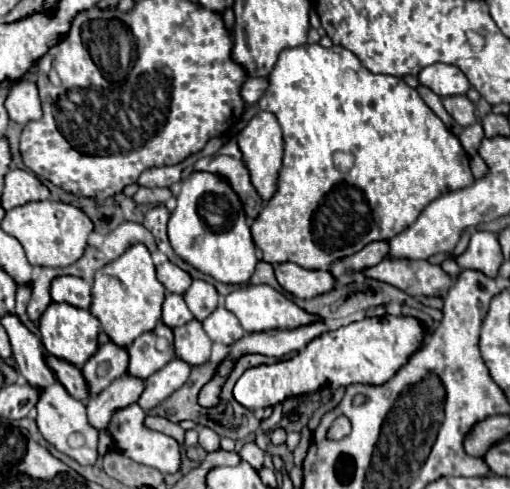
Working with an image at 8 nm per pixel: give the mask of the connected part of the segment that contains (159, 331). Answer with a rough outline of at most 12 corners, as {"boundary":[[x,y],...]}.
{"boundary":[[162,321],[130,347],[130,375],[140,379],[162,369],[174,351],[158,351],[156,339],[172,345],[172,329]]}

